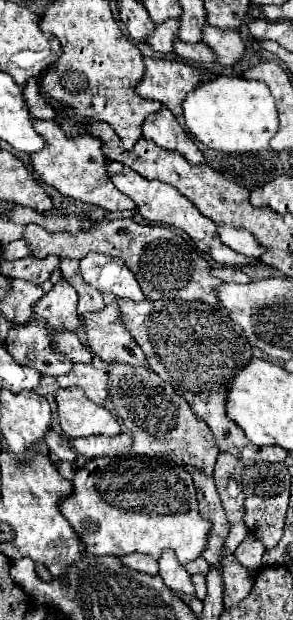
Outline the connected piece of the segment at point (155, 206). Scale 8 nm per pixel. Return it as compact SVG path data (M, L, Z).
M109 161L107 163L107 173L111 177L111 181L115 183L115 187L125 193L127 197L131 197L137 205L137 211L141 213L143 219L147 221L153 221L153 223L165 223L165 225L173 225L177 229L183 229L191 239L193 243L197 245L199 251L203 253L209 253L217 263L221 265L247 265L247 263L253 263L251 259L235 253L233 249L227 249L227 245L223 245L219 241L219 237L215 235L215 223L211 219L207 219L205 215L201 215L195 205L183 197L177 189L173 189L171 185L165 185L161 181L147 181L145 177L141 177L139 173L135 173L133 169L121 165L121 163L115 163L115 161Z

